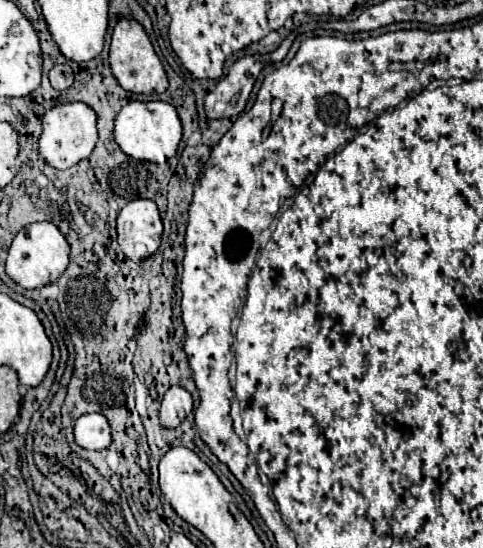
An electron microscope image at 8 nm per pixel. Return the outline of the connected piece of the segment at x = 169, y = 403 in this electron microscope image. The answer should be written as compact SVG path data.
M170 387L160 405L160 425L178 427L192 411L192 395L184 387Z

